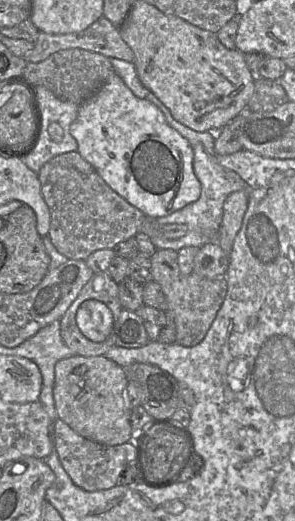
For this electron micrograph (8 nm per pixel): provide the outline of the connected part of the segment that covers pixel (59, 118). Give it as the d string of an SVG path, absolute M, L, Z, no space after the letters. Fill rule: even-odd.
M36 86L36 91L42 115L41 134L35 149L23 162L38 173L55 156L78 150L70 126L76 120L81 104L62 101L44 86Z

